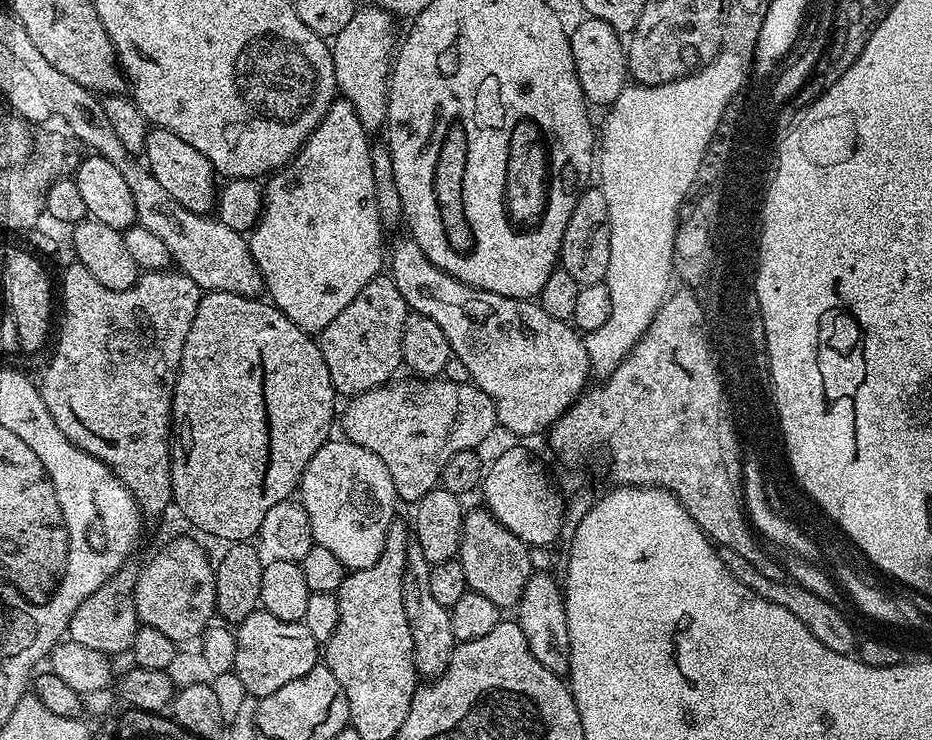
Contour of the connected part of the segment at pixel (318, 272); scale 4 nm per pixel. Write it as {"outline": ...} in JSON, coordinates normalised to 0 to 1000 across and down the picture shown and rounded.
{"outline":[[[361,132],[352,153],[345,159],[343,169],[333,181],[330,191],[318,204],[314,216],[305,223],[300,231],[291,234],[286,239],[289,242],[288,249],[282,250],[283,288],[265,320],[266,335],[269,338],[273,354],[281,370],[286,399],[292,399],[289,400],[291,409],[295,411],[299,422],[307,424],[307,430],[311,430],[311,435],[315,435],[332,451],[341,451],[350,441],[354,441],[354,435],[358,435],[358,430],[363,430],[363,424],[367,424],[367,419],[371,419],[371,414],[376,414],[376,408],[380,408],[380,403],[384,403],[384,392],[388,392],[388,386],[393,386],[393,381],[397,381],[403,373],[409,372],[411,362],[408,361],[411,357],[413,361],[414,357],[414,324],[412,330],[414,314],[409,308],[405,269],[401,268],[401,242],[396,196],[397,180],[388,170],[388,165],[384,165],[384,154],[380,149],[380,143],[374,135]]]}

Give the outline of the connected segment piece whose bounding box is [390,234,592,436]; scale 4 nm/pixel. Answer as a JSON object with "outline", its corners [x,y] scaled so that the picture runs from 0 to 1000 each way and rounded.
{"outline":[[[433,316],[430,324],[425,324],[422,330],[420,326],[418,362],[420,357],[418,372],[427,386],[427,397],[431,397],[445,426],[461,430],[461,435],[470,435],[470,441],[474,441],[479,462],[483,462],[485,480],[491,484],[491,489],[496,489],[496,495],[500,495],[503,515],[526,532],[526,543],[530,543],[538,580],[542,578],[554,589],[587,585],[592,572],[632,523],[635,508],[633,484],[629,478],[623,450],[611,434],[592,430],[579,416],[578,409],[571,405],[518,395],[509,386],[491,381],[483,370],[466,359],[466,354],[461,354],[461,349],[453,343],[448,327],[438,316]]]}

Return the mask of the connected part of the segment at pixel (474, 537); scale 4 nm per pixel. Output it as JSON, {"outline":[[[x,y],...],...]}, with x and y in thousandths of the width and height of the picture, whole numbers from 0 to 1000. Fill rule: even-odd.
{"outline":[[[514,685],[508,692],[505,688],[498,700],[491,747],[496,776],[500,776],[500,786],[505,799],[526,808],[526,814],[539,824],[553,823],[573,772],[572,747],[565,735],[547,722],[547,716],[543,716],[543,711],[539,711],[539,705],[534,705],[534,700],[530,700],[523,685]]]}

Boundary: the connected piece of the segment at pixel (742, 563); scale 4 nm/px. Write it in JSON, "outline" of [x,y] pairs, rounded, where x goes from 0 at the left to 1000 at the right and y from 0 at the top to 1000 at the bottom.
{"outline":[[[773,741],[771,749],[777,764],[783,770],[783,776],[788,776],[788,781],[792,781],[792,786],[796,786],[796,792],[805,792],[805,797],[809,797],[809,803],[813,803],[813,808],[822,808],[822,814],[830,814],[835,819],[839,819],[839,824],[848,824],[848,830],[852,830],[852,835],[856,835],[856,841],[861,841],[861,846],[865,846],[865,851],[869,851],[873,857],[873,862],[878,862],[878,868],[882,868],[882,873],[891,873],[891,878],[905,886],[915,885],[920,880],[921,858],[918,859],[913,841],[905,832],[905,826],[900,820],[883,812],[878,803],[870,801],[869,797],[863,796],[856,788],[847,786],[844,782],[827,784],[822,781],[822,776],[809,770],[809,765],[805,765],[805,759],[800,759],[800,754],[796,754],[796,749],[788,749],[788,743]]]}

